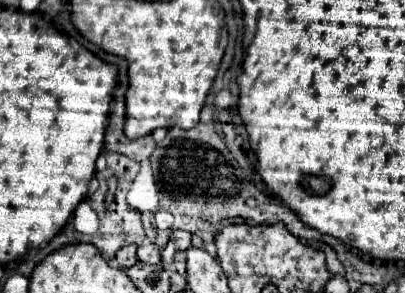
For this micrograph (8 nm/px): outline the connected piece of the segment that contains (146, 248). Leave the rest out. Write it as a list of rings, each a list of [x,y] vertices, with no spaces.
[[[144,242],[138,246],[138,260],[148,264],[160,264],[160,248],[152,242]]]

